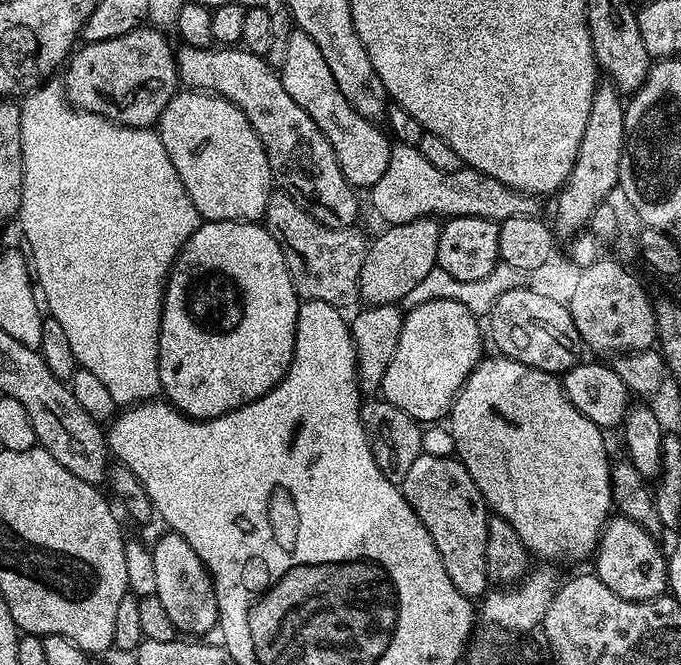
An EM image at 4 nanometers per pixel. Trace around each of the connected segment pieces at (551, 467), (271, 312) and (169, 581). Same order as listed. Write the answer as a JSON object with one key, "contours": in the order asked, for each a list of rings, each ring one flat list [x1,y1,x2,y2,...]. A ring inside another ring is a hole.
{"contours":[[[492,354,489,360,488,357,481,359,452,404,451,420,455,455,466,466,470,478,474,478,485,504,514,526,518,538,522,538,533,557,556,562,552,560,591,557,595,553,600,533,614,508,612,464,604,445,605,433,568,401,563,383,553,373,534,370,499,354]],[[209,220,201,223,199,229,184,244,184,248,172,263,172,272,164,285,164,309,160,319,160,337,158,338,158,362,160,363,160,386,167,403,177,408,193,420,209,420,227,412,233,412,244,404,262,398,288,372,288,367,296,345,296,319,301,306,301,299,296,295,282,250,278,242,269,234,260,222,242,220]],[[165,531,165,536,160,536,156,544,151,545,152,557,154,558,154,574,158,578,156,596,162,602,166,614,170,614,170,622,174,622,177,633,187,634,192,638,200,638,203,632,208,632,217,627,220,619,220,607,216,605,216,585,212,582,212,575,208,572,208,567,194,554,190,542,182,538,177,532]]]}

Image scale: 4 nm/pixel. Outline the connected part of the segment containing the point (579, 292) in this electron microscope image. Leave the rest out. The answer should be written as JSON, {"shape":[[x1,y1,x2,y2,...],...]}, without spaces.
{"shape":[[597,258,588,267,581,267,575,295,567,306,581,341,596,352,643,352,657,343,653,297,648,297,647,290,616,260]]}

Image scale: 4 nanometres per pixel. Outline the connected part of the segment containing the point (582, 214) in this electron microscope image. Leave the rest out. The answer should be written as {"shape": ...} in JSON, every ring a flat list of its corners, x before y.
{"shape":[[600,82,590,102,590,119,582,134,582,146,578,146,578,158,574,158,574,170,560,187,556,200,556,222,564,232,576,234,587,225,594,206,605,203,620,183,620,163,624,153,624,109,622,93,611,82]]}

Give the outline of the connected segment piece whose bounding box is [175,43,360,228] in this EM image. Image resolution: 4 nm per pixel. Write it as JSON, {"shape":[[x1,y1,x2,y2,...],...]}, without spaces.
{"shape":[[181,43,175,49,176,69,180,75,180,83,185,89,199,90,202,92,214,92,218,96,224,96,230,102,234,102,250,118,250,126,254,134,262,142,266,150,266,158,270,162,272,179,279,191,290,194,310,218,322,222,322,226,331,228,351,228,357,223,360,216,360,200,357,189,342,174,342,166,338,166,338,154,334,154,334,146,314,126,314,118,286,94,286,86,280,81,280,73,269,66,267,59,256,52,247,52,244,46,213,46,211,48,195,48,189,44]]}

